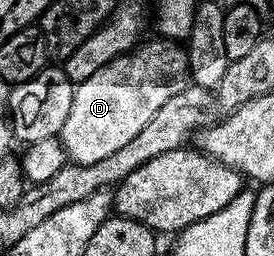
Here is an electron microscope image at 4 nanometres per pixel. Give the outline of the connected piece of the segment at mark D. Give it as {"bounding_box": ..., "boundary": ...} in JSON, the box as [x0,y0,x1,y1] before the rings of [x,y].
{"bounding_box":[59,39,190,164],"boundary":[[[156,39],[150,44],[142,43],[124,56],[117,56],[110,64],[104,64],[99,70],[95,70],[91,78],[74,87],[71,114],[67,114],[67,122],[63,122],[63,130],[59,137],[65,148],[65,155],[72,163],[90,164],[115,154],[115,150],[127,146],[127,142],[131,142],[131,138],[135,138],[135,134],[139,134],[139,130],[143,130],[143,126],[151,122],[151,117],[158,110],[163,110],[164,104],[170,98],[175,98],[179,90],[186,88],[190,79],[186,49],[180,43]]]}

